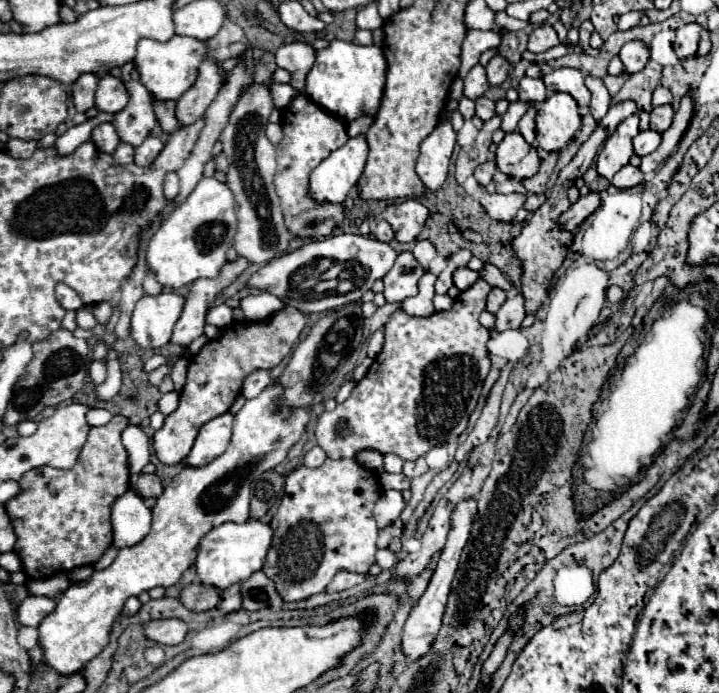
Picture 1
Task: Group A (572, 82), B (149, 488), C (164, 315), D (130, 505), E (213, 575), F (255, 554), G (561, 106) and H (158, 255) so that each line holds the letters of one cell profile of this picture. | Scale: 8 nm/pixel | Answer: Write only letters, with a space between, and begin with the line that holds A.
A
B
C
D
E F
G
H

